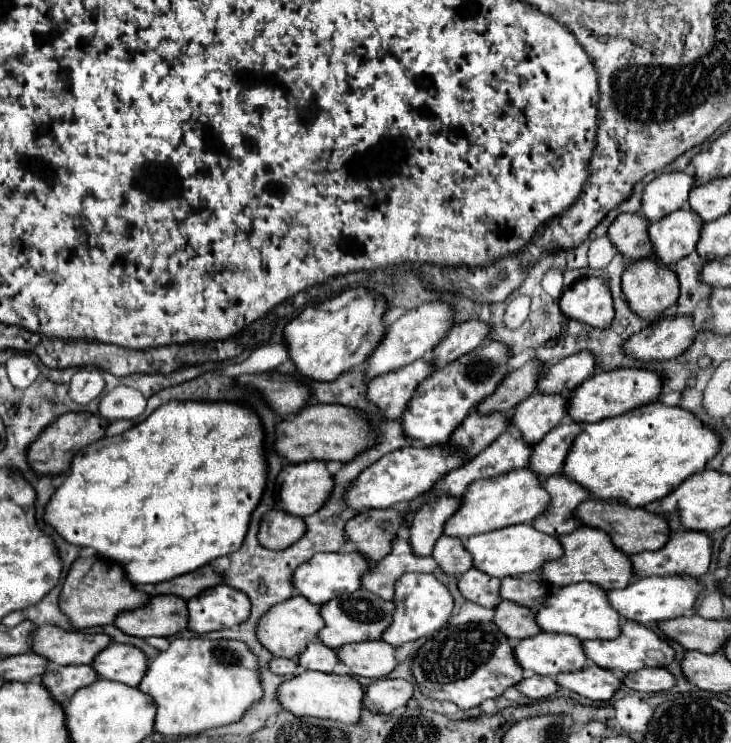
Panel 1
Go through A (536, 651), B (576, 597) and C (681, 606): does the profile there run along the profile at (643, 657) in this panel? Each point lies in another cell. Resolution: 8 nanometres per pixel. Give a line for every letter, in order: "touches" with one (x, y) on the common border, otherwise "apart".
A: touches (584, 653)
B: touches (606, 639)
C: touches (635, 621)

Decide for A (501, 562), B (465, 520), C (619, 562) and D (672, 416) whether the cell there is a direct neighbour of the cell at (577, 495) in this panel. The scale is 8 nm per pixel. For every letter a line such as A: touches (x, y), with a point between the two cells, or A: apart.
A: touches (542, 532)
B: touches (547, 504)
C: touches (569, 532)
D: touches (578, 484)

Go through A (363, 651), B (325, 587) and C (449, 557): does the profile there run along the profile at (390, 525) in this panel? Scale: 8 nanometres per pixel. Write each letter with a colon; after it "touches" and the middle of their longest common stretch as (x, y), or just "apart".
A: apart
B: touches (363, 556)
C: apart

